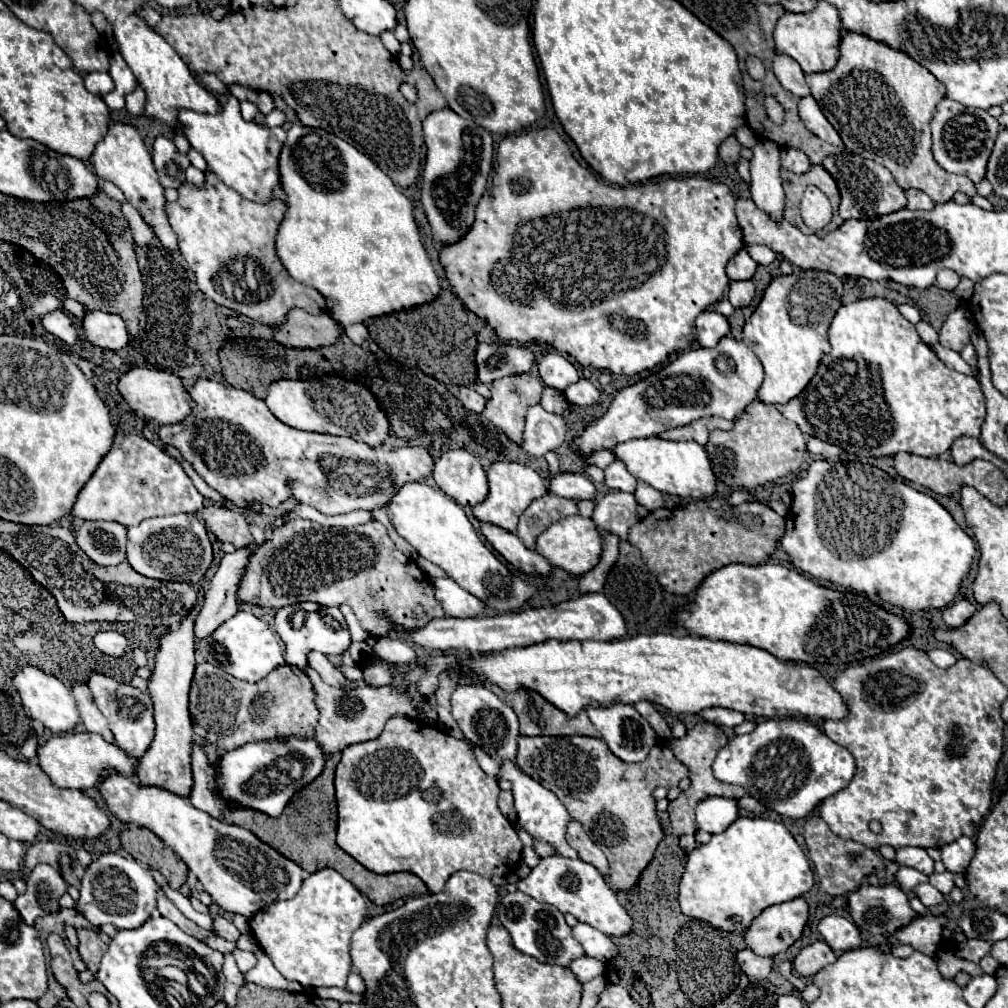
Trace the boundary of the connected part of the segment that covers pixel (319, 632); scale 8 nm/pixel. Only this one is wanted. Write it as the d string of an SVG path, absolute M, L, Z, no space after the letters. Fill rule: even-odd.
M314 602L284 606L276 612L276 632L286 644L286 662L300 670L306 668L306 654L310 650L324 652L326 656L340 656L352 644L348 624L338 608L328 608Z

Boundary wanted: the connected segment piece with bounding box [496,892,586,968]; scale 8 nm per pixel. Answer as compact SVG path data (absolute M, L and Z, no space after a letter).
M512 892L506 894L498 908L498 918L502 926L510 932L514 946L532 958L536 958L542 964L552 964L552 966L564 966L568 968L576 958L586 956L582 946L572 938L572 928L566 924L564 914L548 904L536 902L532 896L526 896L522 892Z

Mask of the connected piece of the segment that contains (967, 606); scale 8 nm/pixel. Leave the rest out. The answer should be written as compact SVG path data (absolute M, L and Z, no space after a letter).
M958 598L954 600L946 610L944 610L944 622L948 628L958 628L962 626L972 614L976 612L976 604L972 604L968 598Z

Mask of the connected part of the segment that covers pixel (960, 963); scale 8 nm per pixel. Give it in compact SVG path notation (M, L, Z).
M940 950L936 956L934 956L936 964L938 964L938 970L944 978L954 978L960 970L968 972L970 976L976 976L976 974L982 974L982 968L978 964L972 964L968 960L960 960L954 956L952 950Z

